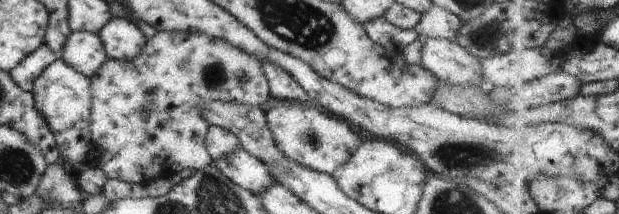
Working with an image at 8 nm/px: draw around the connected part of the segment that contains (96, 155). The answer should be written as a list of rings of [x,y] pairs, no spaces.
[[[157,31],[149,38],[147,44],[143,47],[141,54],[130,60],[128,66],[123,63],[111,59],[107,59],[98,69],[97,72],[90,76],[91,92],[92,92],[92,114],[90,116],[90,137],[93,150],[91,151],[91,161],[101,167],[109,179],[117,179],[120,181],[127,181],[128,183],[142,184],[157,180],[158,178],[165,178],[168,174],[175,174],[176,172],[189,170],[199,170],[213,165],[214,159],[205,148],[204,142],[211,126],[201,115],[200,110],[205,103],[209,101],[229,101],[239,103],[242,105],[251,105],[259,107],[260,104],[267,102],[270,97],[270,88],[267,77],[263,72],[260,62],[252,56],[246,55],[244,52],[238,50],[229,43],[222,40],[210,39],[208,36],[201,33],[179,32],[179,31]]]

